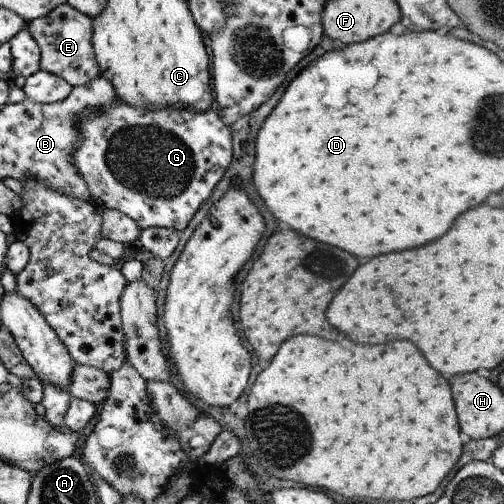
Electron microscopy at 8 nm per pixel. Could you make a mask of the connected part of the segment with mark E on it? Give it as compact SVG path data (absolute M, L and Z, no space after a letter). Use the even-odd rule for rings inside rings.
M68 3L56 7L50 15L25 24L26 30L39 43L42 50L41 68L49 73L61 76L74 88L91 83L101 76L98 57L94 50L94 20L87 13L72 8Z

